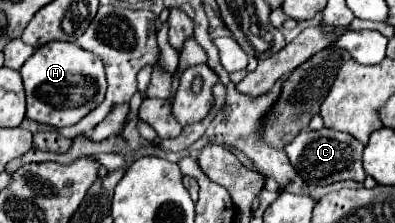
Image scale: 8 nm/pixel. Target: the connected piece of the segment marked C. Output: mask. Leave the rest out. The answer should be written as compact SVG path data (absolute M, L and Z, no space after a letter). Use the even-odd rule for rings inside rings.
M327 127L319 131L303 131L285 147L285 153L293 169L309 185L329 185L329 183L343 181L343 179L365 181L365 171L361 167L363 145L349 133L341 133L341 131L327 129Z

